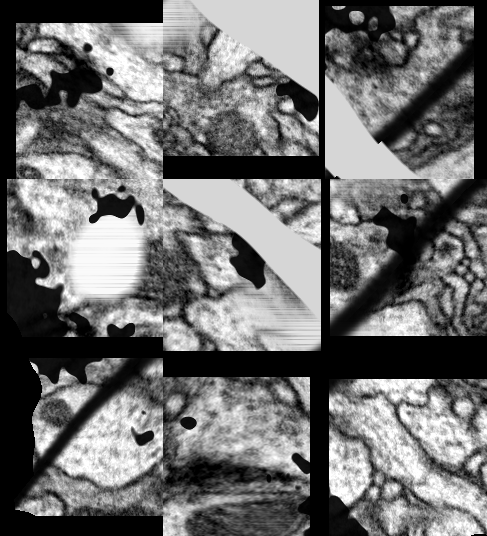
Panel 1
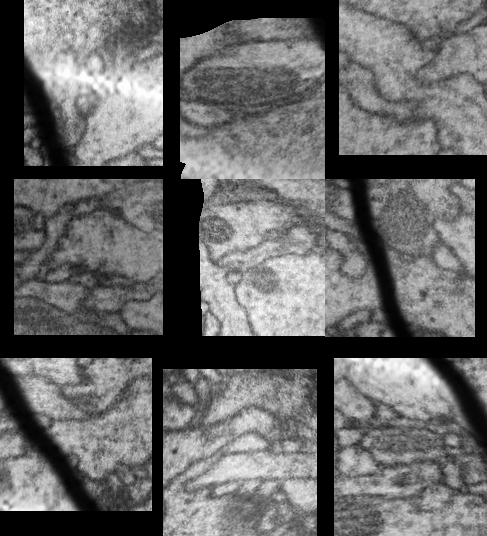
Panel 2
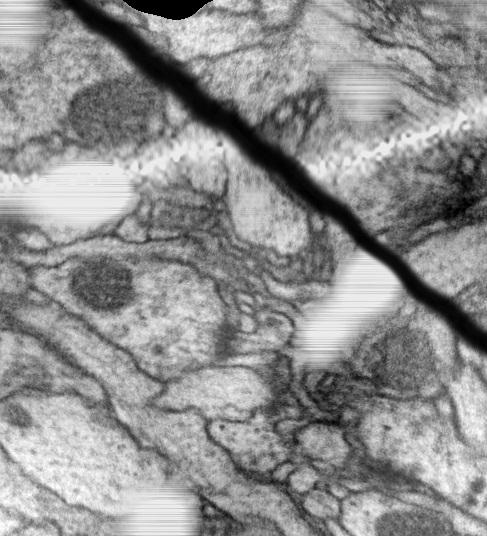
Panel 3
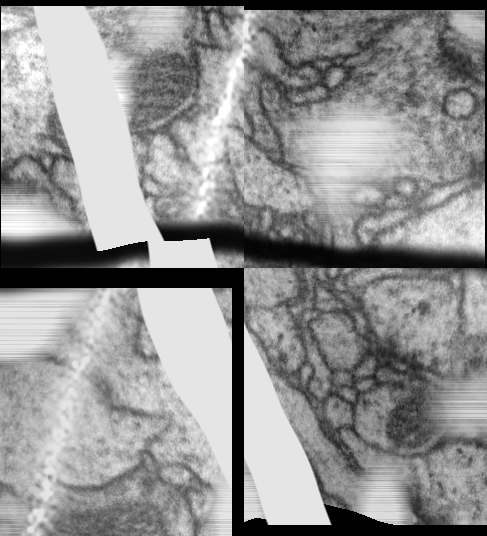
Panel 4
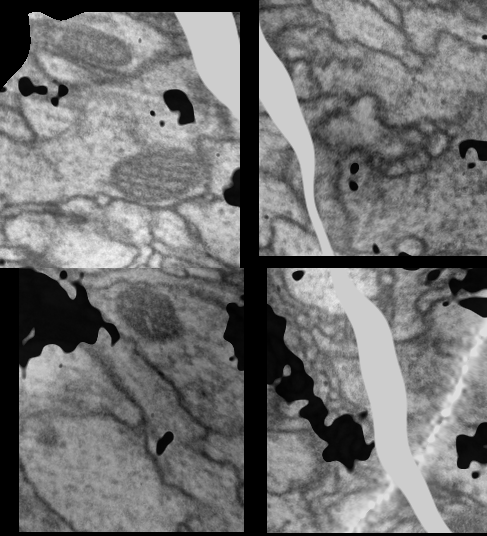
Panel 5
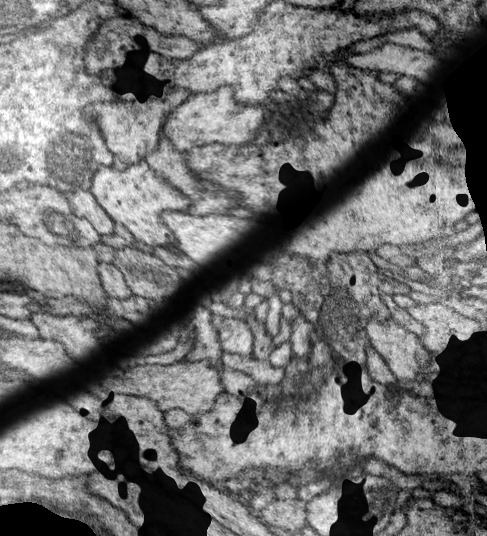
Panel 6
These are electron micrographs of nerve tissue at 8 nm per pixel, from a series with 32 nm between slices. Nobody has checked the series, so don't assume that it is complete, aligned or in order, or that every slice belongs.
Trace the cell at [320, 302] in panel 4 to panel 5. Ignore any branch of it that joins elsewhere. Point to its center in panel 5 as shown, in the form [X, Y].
[348, 481]

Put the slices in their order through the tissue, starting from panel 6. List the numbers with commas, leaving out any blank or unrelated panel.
6, 2, 1, 3, 5, 4

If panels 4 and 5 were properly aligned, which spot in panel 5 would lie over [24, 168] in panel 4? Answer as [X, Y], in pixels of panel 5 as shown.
[78, 204]

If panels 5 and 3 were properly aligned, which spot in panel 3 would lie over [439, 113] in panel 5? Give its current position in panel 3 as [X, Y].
[303, 89]

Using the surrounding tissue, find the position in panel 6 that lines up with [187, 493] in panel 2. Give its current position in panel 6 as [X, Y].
[354, 68]

